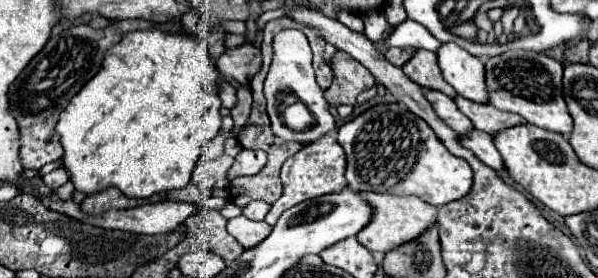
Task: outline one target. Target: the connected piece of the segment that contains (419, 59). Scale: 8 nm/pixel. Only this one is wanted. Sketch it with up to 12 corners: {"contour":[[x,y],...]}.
{"contour":[[418,50],[404,74],[422,88],[456,98],[454,88],[442,78],[436,54]]}

